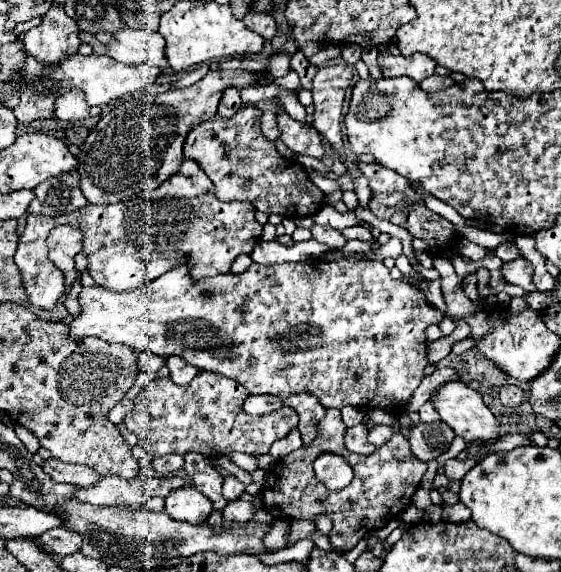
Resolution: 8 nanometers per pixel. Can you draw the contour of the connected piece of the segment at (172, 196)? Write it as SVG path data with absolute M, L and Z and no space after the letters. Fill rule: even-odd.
M183 160L179 172L171 176L167 182L163 182L159 188L151 192L149 200L127 200L117 202L109 206L93 206L87 204L85 208L79 208L71 214L63 214L57 218L45 218L37 214L27 216L27 232L33 234L33 228L55 228L59 224L67 224L73 228L79 228L83 232L83 248L89 256L89 274L95 280L97 286L103 286L113 292L125 292L141 288L145 282L151 282L153 278L159 278L161 274L169 272L171 268L179 264L191 266L191 278L201 280L207 276L227 274L231 270L231 264L239 254L251 254L255 244L261 238L263 226L255 220L255 206L251 202L221 202L215 196L213 182L203 174L203 170L193 160ZM181 210L185 210L185 220L177 220L181 216ZM179 222L185 222L181 226L183 230L177 230Z

